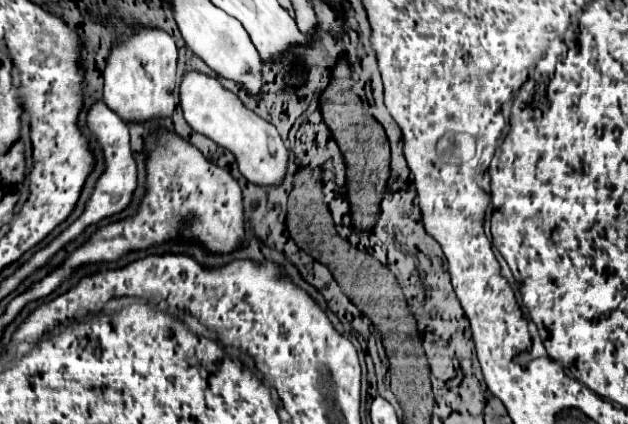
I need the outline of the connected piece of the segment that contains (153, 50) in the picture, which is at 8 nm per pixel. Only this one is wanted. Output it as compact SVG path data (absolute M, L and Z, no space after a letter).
M155 28L139 30L129 38L117 40L111 50L105 68L105 88L103 102L109 110L115 110L123 122L149 122L171 118L175 110L173 90L175 90L175 68L177 68L177 46L175 40Z

